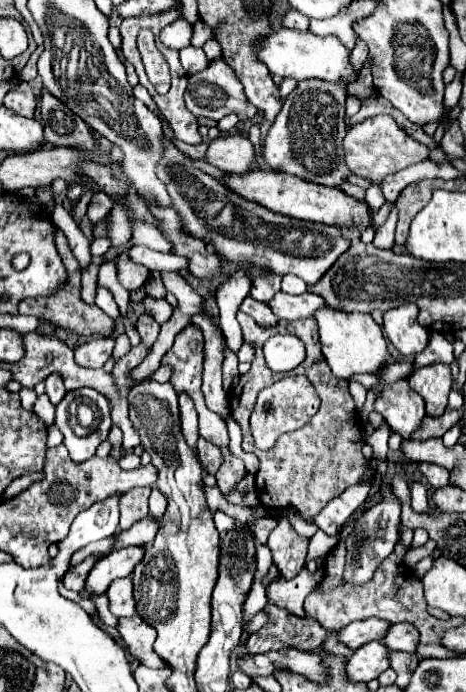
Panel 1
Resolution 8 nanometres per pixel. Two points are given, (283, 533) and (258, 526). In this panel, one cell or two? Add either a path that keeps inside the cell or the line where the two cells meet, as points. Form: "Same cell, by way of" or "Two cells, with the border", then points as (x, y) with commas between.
Two cells, with the border (269, 545), (268, 538), (271, 532), (278, 525), (278, 521), (274, 516)

